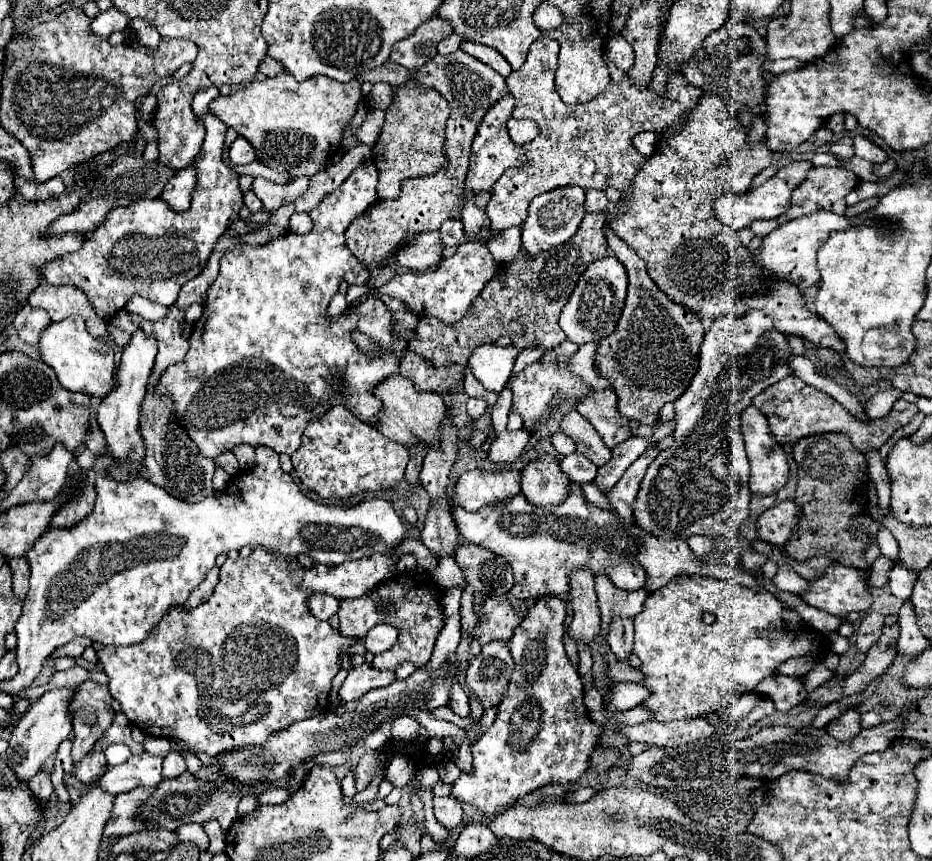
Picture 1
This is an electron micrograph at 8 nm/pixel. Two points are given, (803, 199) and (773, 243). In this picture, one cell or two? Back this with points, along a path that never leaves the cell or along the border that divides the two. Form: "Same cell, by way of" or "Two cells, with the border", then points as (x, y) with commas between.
Two cells, with the border (763, 237), (790, 220), (816, 214), (816, 212), (823, 209), (844, 215)

